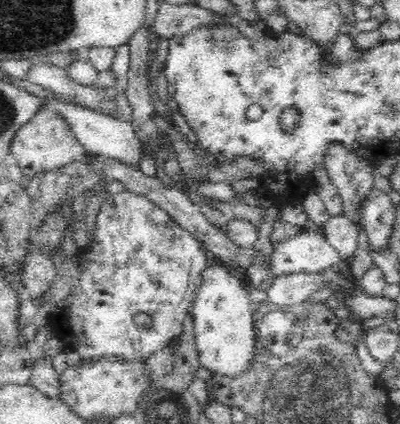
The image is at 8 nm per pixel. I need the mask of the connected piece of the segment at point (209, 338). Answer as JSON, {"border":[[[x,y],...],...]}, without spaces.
{"border":[[[213,260],[202,272],[200,289],[196,292],[194,304],[195,338],[199,362],[213,376],[242,377],[258,360],[257,315],[249,299],[250,287],[228,269]]]}

